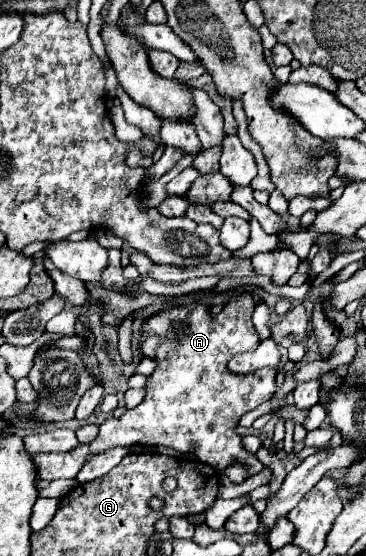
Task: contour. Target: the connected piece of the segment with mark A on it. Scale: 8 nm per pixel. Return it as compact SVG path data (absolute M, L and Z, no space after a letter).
M240 293L236 299L226 303L226 307L216 317L212 317L204 305L194 303L194 305L190 305L190 309L182 305L182 307L176 307L176 311L162 311L160 315L148 319L144 323L144 333L142 333L142 353L146 357L156 359L158 367L152 375L148 375L148 383L146 383L148 391L146 391L144 401L140 405L136 405L134 409L128 409L120 418L108 417L106 421L102 421L98 437L90 445L78 445L76 449L72 449L68 453L30 455L32 463L38 471L38 477L48 479L48 481L74 479L78 475L78 471L82 469L88 455L102 453L112 447L126 447L126 445L166 445L166 447L172 447L180 453L190 451L198 461L212 465L220 473L224 473L234 461L246 465L248 477L260 473L264 469L264 465L258 461L256 455L252 455L248 449L244 449L242 437L234 429L244 413L256 409L258 405L262 405L264 401L270 401L274 397L276 369L264 367L264 369L250 371L246 375L234 375L226 367L226 363L232 355L238 355L244 351L254 351L260 343L258 333L252 325L252 307L256 307L254 299L248 293Z

